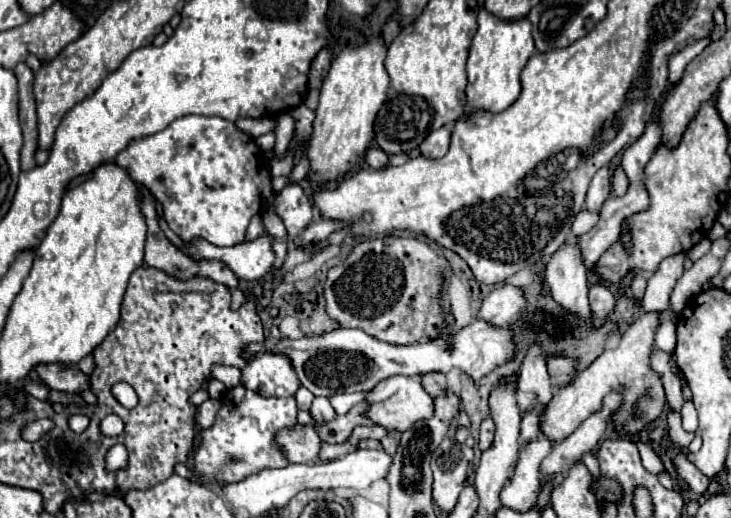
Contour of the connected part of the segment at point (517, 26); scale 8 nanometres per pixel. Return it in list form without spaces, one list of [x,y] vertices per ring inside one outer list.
[[[479,10],[479,30],[473,38],[469,60],[467,60],[467,74],[469,82],[465,88],[467,96],[467,112],[475,110],[507,110],[515,98],[519,98],[519,70],[527,64],[527,58],[535,52],[535,42],[531,36],[531,24],[527,18],[515,22],[503,22],[489,14],[487,10]]]

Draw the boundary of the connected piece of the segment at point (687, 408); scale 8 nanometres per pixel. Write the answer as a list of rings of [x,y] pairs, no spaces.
[[[685,400],[683,402],[681,416],[683,416],[683,428],[687,432],[695,432],[697,430],[697,410],[695,410],[695,406],[693,406],[691,400]]]

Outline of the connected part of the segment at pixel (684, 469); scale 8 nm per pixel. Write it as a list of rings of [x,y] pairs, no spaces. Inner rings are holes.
[[[683,452],[675,454],[673,458],[673,466],[675,466],[675,472],[677,476],[687,484],[687,488],[695,494],[703,494],[707,490],[707,484],[709,484],[709,478],[702,474],[699,469],[691,463]]]

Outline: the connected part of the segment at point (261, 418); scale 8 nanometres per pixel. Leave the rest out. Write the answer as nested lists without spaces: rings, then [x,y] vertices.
[[[237,386],[221,398],[221,404],[223,406],[217,414],[217,422],[199,432],[201,444],[195,452],[195,474],[201,476],[201,484],[207,484],[209,480],[219,484],[239,482],[263,468],[287,466],[285,456],[273,444],[273,434],[275,430],[293,426],[297,422],[295,398],[261,396],[245,386]]]

